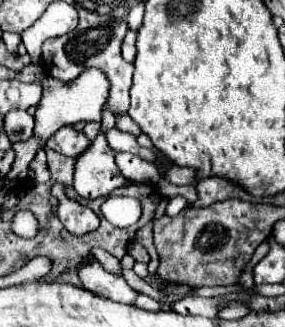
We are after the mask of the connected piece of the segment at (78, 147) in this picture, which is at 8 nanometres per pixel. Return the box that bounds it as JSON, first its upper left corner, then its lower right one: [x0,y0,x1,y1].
[45,127,91,157]

